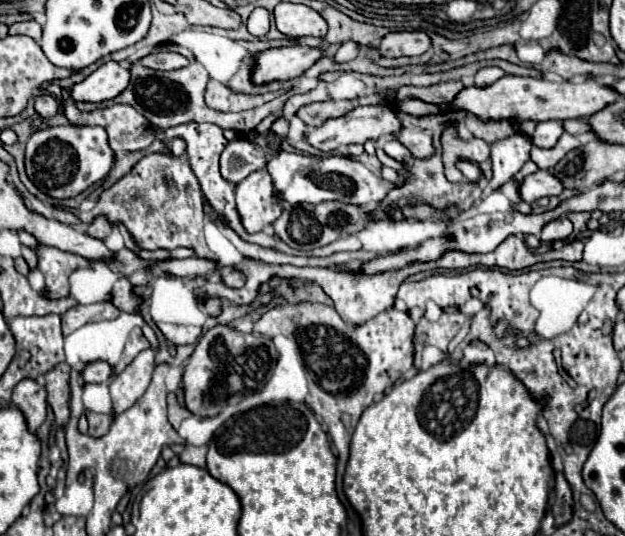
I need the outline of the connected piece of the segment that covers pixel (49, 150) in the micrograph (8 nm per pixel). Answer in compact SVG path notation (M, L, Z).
M49 126L45 130L35 130L31 138L27 140L27 150L25 150L25 168L29 180L43 190L45 194L53 198L73 198L81 192L85 192L91 184L103 180L111 166L115 162L115 154L109 146L107 132L101 126Z

